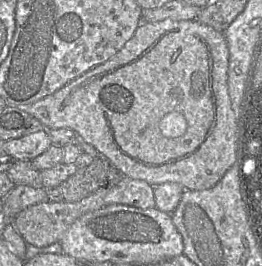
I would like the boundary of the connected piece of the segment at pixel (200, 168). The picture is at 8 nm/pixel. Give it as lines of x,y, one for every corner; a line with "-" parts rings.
199,20
143,21
125,45
106,62
87,71
57,92
33,104
18,106
18,108
37,118
47,130
68,128
75,131
92,145
101,157
107,159
129,178
143,180
152,187
173,182
181,185
185,190
206,190
214,187
236,160
241,162
238,123
228,93
228,65
229,49
224,32
219,32

